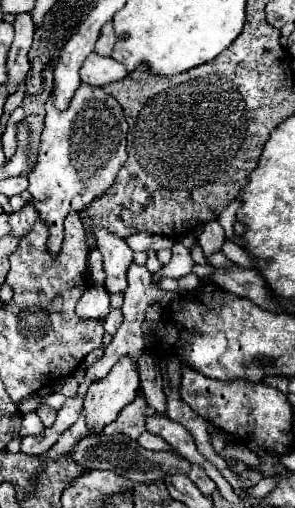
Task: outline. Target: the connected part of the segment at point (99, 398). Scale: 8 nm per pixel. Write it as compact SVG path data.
M122 356L114 368L100 380L92 382L84 398L86 418L94 432L100 432L110 424L118 412L134 400L140 388L140 378L136 370L136 360L132 356Z

